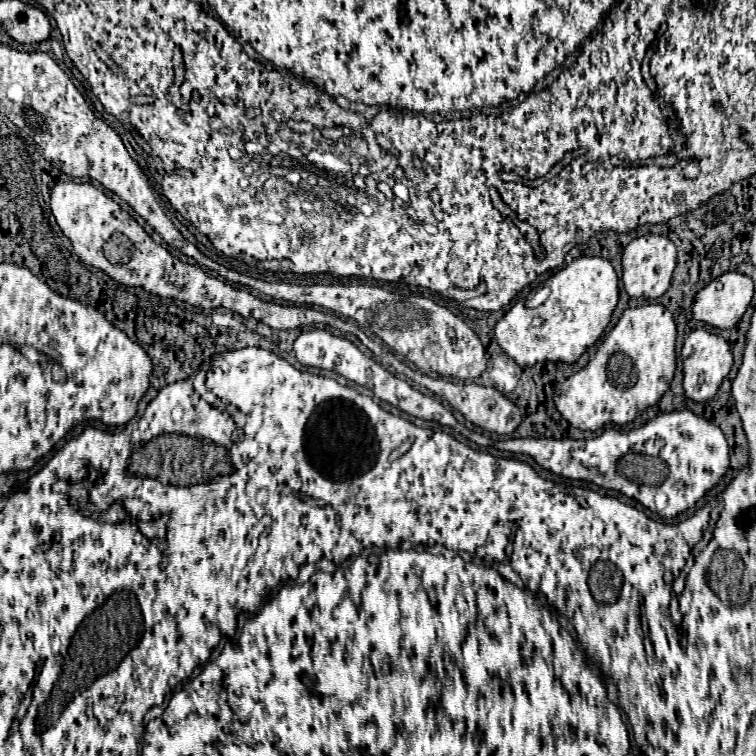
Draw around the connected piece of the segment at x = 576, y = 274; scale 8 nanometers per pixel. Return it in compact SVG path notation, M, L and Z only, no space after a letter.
M578 257L556 271L545 284L551 290L546 303L528 308L522 301L516 301L494 327L498 345L518 365L540 361L574 363L600 337L618 303L618 277L604 257Z

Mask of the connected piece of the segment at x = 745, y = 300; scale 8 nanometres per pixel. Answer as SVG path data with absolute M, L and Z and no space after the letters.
M724 273L704 285L692 303L696 321L704 321L718 329L734 327L748 309L754 295L754 285L748 275Z

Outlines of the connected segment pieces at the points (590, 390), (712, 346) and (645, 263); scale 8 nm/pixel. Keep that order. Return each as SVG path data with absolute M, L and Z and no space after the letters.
M646 303L640 307L624 309L620 321L598 345L596 355L586 363L586 367L582 367L578 373L570 375L568 379L556 385L556 393L554 393L556 409L572 427L582 431L596 431L598 427L604 427L606 423L612 421L612 413L616 409L620 409L620 425L630 423L640 411L656 405L658 399L670 387L670 381L676 369L674 345L676 345L676 323L672 319L672 313L664 305Z
M694 329L682 345L682 387L684 387L684 395L696 403L704 403L710 401L722 379L728 375L730 367L732 367L732 351L730 351L730 343L724 341L720 335L708 333L706 329Z
M646 233L642 237L636 237L622 251L624 289L630 297L656 299L668 291L674 267L676 267L676 245L668 237L656 233Z

